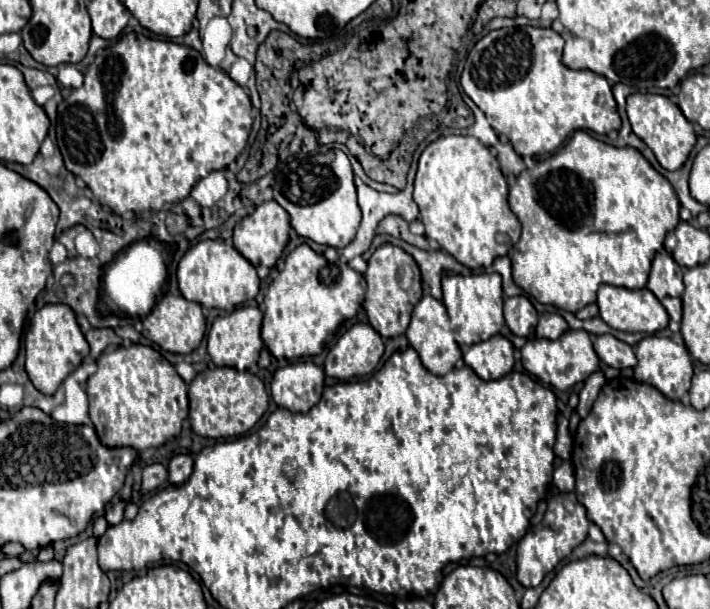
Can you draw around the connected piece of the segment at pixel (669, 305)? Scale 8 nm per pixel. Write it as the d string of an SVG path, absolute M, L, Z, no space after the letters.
M668 297L668 301L662 301L662 305L666 307L670 319L676 321L676 323L680 323L680 317L682 317L682 301L680 299L672 301L672 297Z

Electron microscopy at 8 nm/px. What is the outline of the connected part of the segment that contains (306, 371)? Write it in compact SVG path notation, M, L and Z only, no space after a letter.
M298 361L278 369L270 383L272 399L278 407L294 413L308 413L324 389L324 371L312 361Z

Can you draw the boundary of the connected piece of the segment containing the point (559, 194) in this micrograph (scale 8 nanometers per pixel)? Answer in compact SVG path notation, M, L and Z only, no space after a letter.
M576 131L562 149L558 149L556 153L552 153L550 157L546 157L544 161L536 163L534 169L526 169L518 175L518 181L510 187L510 209L518 215L520 223L522 223L522 235L520 241L514 245L512 249L512 273L514 273L514 281L516 285L520 285L528 295L532 295L536 301L540 303L548 303L554 305L558 309L566 309L570 313L576 313L578 309L590 305L596 301L596 291L600 287L600 283L608 283L608 285L618 285L618 287L626 287L626 289L642 289L646 287L648 281L648 273L650 273L650 263L652 257L658 249L662 249L664 237L668 231L672 231L678 221L680 221L680 201L676 197L674 187L670 185L670 181L666 177L662 177L660 173L656 173L656 169L644 159L644 155L634 149L634 147L612 147L606 145L604 141L594 139L592 135L588 135L586 131Z

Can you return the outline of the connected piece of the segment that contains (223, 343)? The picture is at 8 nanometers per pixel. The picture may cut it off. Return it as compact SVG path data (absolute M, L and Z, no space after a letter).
M240 307L224 317L216 317L212 329L208 333L208 355L218 367L234 367L238 371L248 371L256 365L260 349L262 349L262 311L258 307Z

